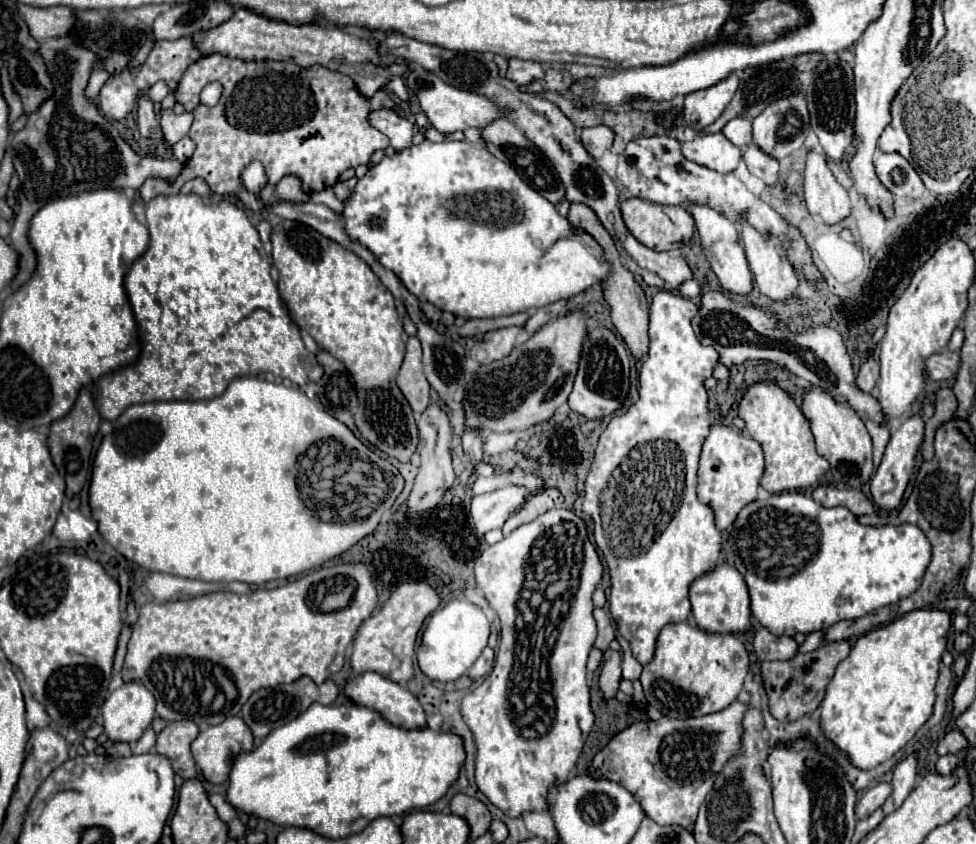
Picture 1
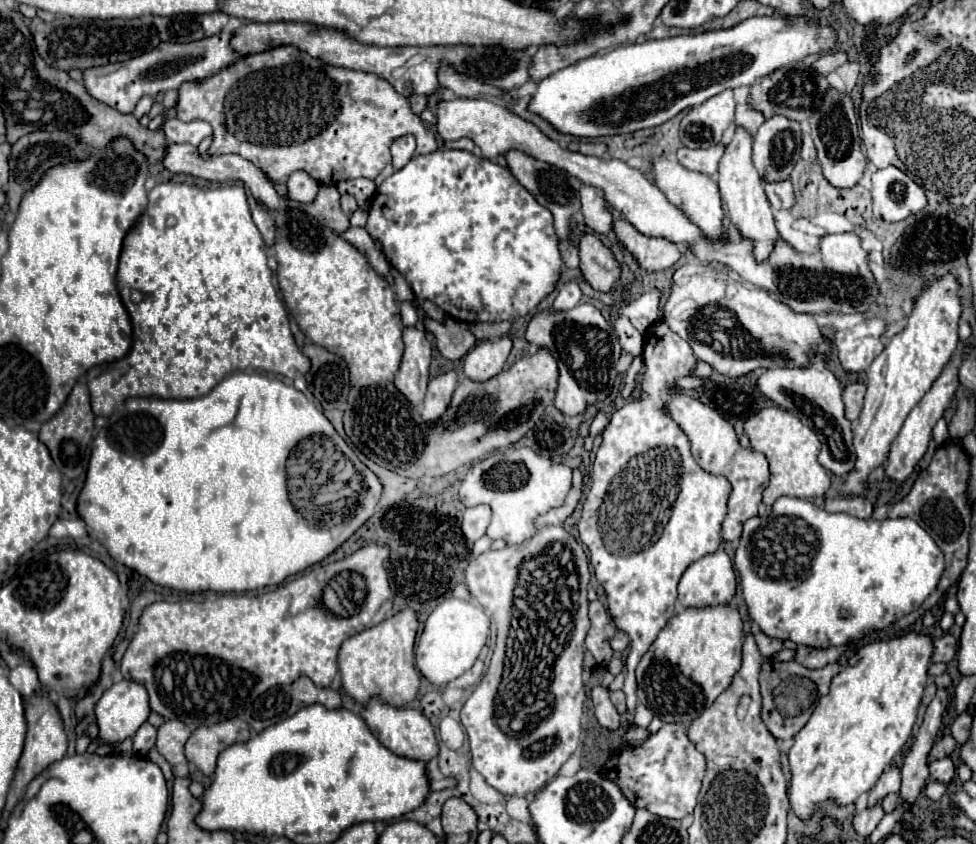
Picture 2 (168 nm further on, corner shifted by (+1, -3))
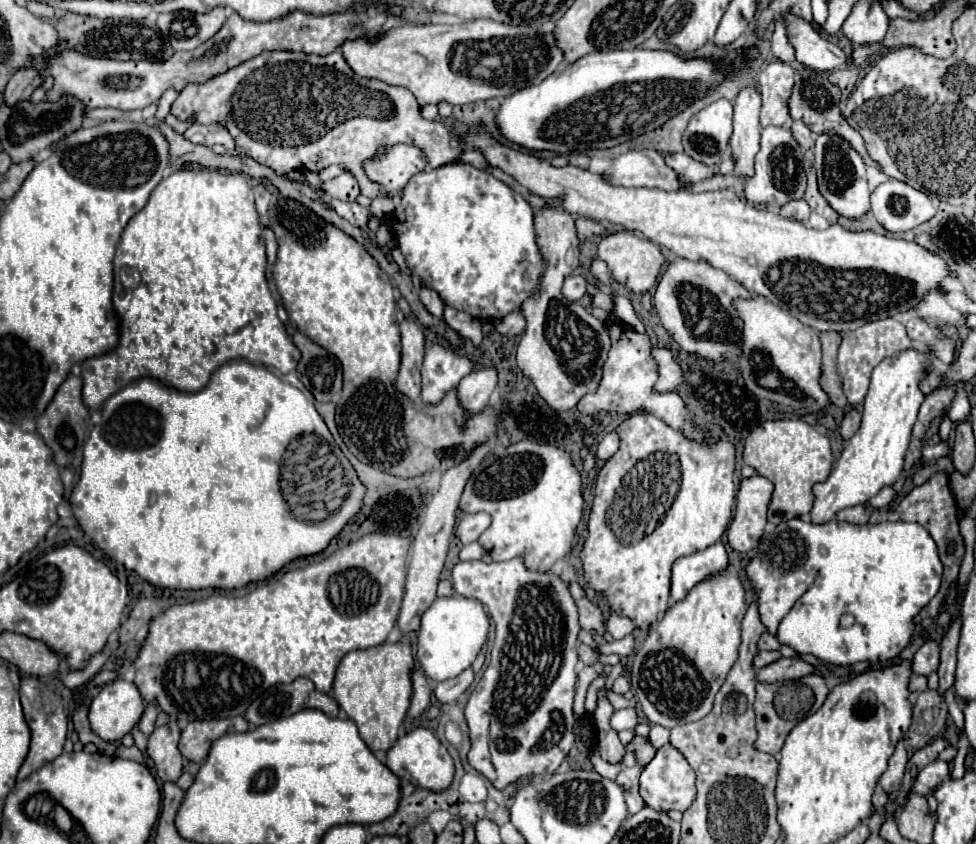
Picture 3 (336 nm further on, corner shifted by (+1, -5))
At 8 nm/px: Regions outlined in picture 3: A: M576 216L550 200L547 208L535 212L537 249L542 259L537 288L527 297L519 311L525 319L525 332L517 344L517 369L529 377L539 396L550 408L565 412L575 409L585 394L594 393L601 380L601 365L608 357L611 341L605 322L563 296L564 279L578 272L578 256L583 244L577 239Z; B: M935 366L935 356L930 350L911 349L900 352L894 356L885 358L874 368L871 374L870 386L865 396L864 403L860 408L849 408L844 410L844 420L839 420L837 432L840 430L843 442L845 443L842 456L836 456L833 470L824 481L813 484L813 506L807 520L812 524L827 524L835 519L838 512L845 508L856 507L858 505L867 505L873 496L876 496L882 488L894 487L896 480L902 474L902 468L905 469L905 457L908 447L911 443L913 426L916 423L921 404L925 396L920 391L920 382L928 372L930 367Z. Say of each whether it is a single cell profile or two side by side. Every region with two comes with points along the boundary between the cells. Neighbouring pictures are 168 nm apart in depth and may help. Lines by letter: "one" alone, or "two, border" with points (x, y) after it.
A: one
B: two, border (860, 408), (861, 420), (859, 427), (845, 443)

